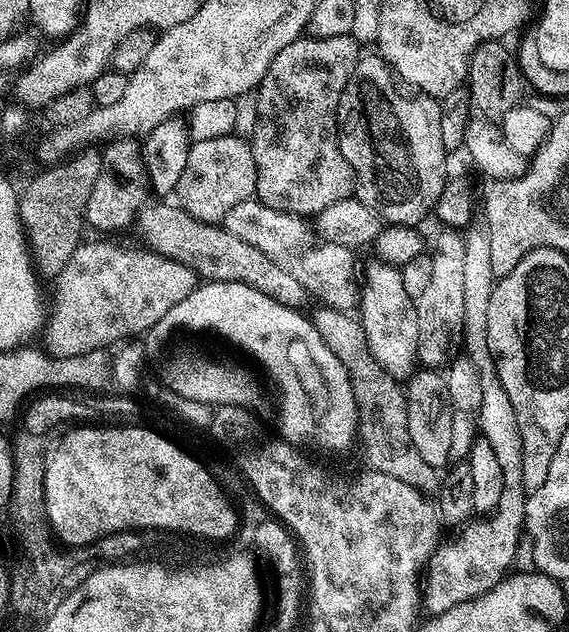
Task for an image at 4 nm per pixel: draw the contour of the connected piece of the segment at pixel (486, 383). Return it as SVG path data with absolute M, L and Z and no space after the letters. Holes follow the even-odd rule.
M471 359L481 381L481 407L479 408L479 433L482 440L493 447L501 471L505 475L505 488L501 491L501 503L497 503L494 513L486 519L465 525L458 533L456 541L440 544L435 554L427 562L425 586L421 593L421 605L428 614L442 615L450 609L458 609L463 601L479 597L485 591L497 587L508 576L514 563L514 551L525 533L525 507L527 493L521 479L521 431L517 427L517 415L501 379L497 375L495 360L487 360L487 369ZM476 524L476 525L475 525Z

